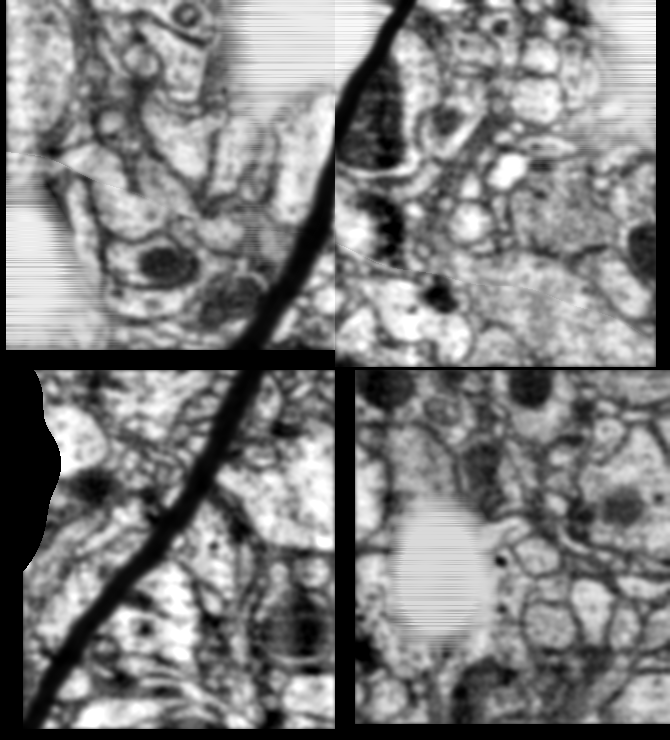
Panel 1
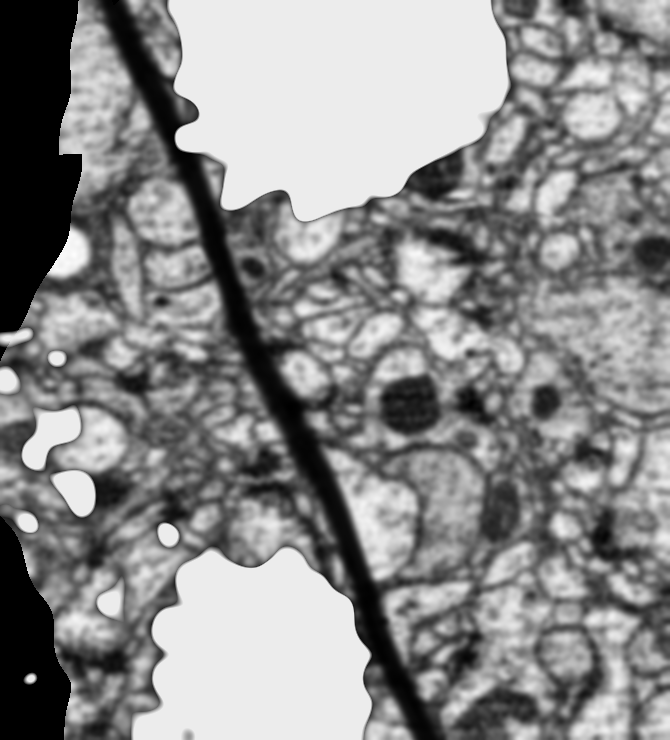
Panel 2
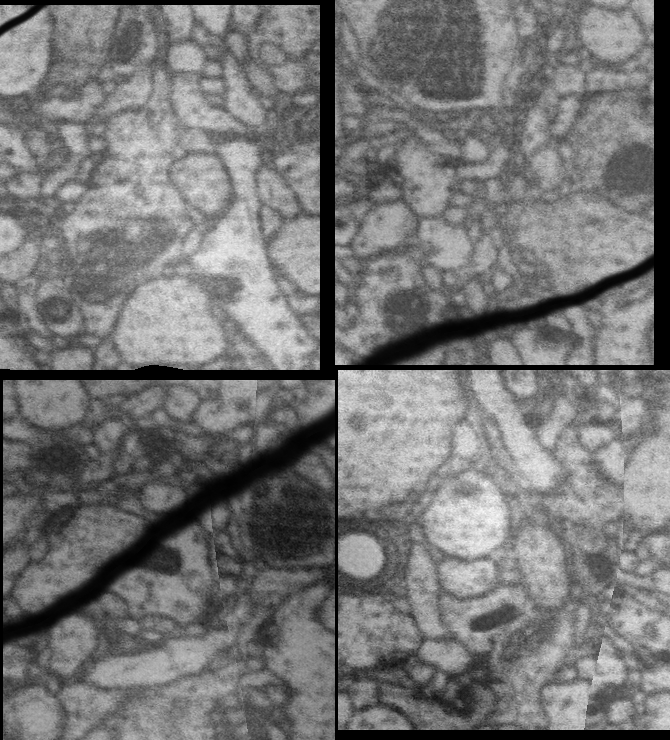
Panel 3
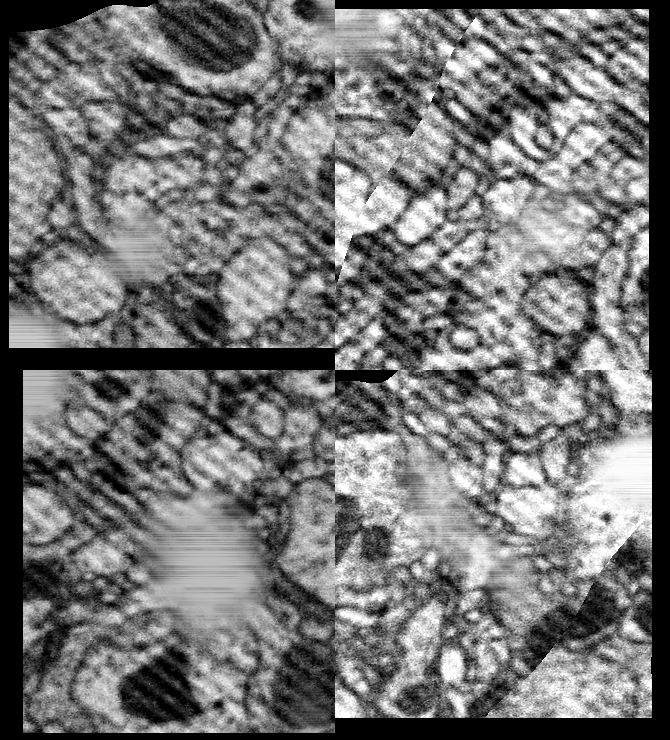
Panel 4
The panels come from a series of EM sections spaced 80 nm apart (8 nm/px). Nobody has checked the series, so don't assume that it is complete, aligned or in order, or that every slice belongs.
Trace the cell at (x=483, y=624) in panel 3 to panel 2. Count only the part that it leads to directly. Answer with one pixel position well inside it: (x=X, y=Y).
(x=193, y=308)

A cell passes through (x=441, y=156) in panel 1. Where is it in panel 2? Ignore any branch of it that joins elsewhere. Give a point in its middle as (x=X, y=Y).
(x=502, y=147)

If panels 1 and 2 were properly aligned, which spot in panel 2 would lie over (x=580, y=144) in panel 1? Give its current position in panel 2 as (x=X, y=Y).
(x=635, y=155)

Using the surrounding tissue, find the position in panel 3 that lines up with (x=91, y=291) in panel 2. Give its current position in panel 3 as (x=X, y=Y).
(x=386, y=597)

